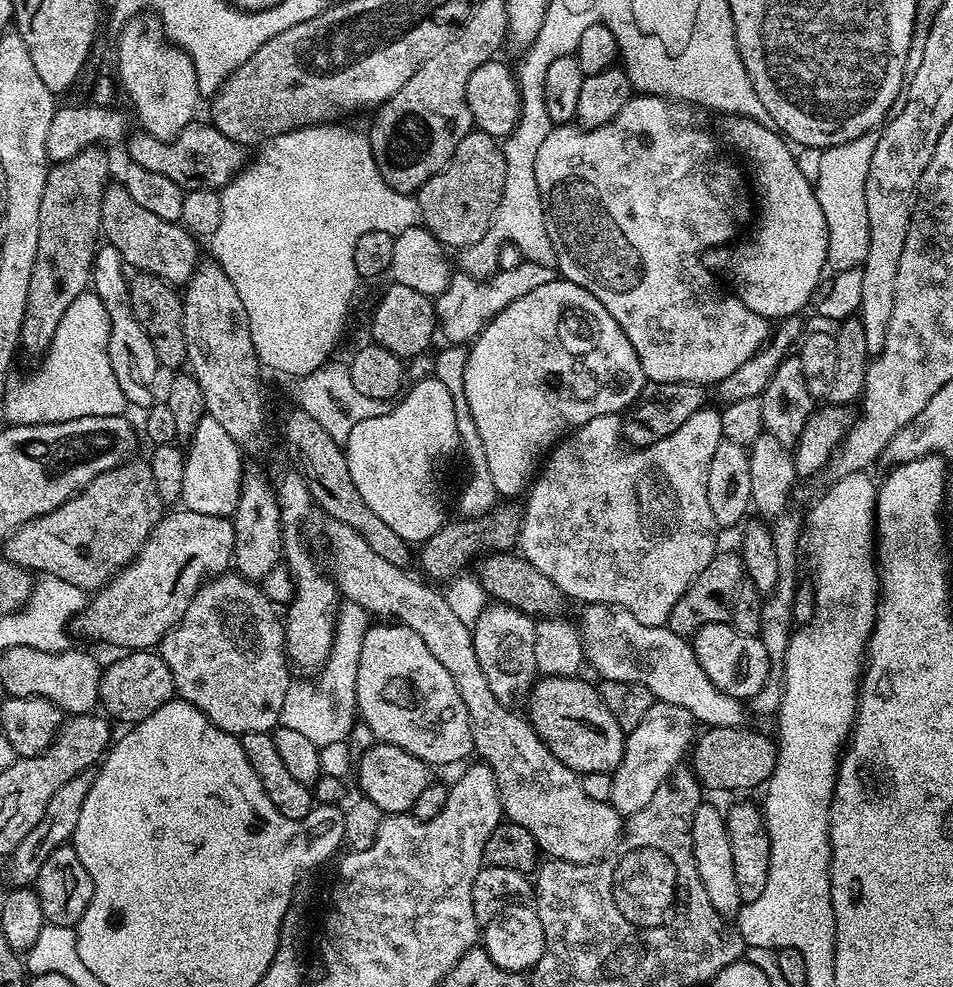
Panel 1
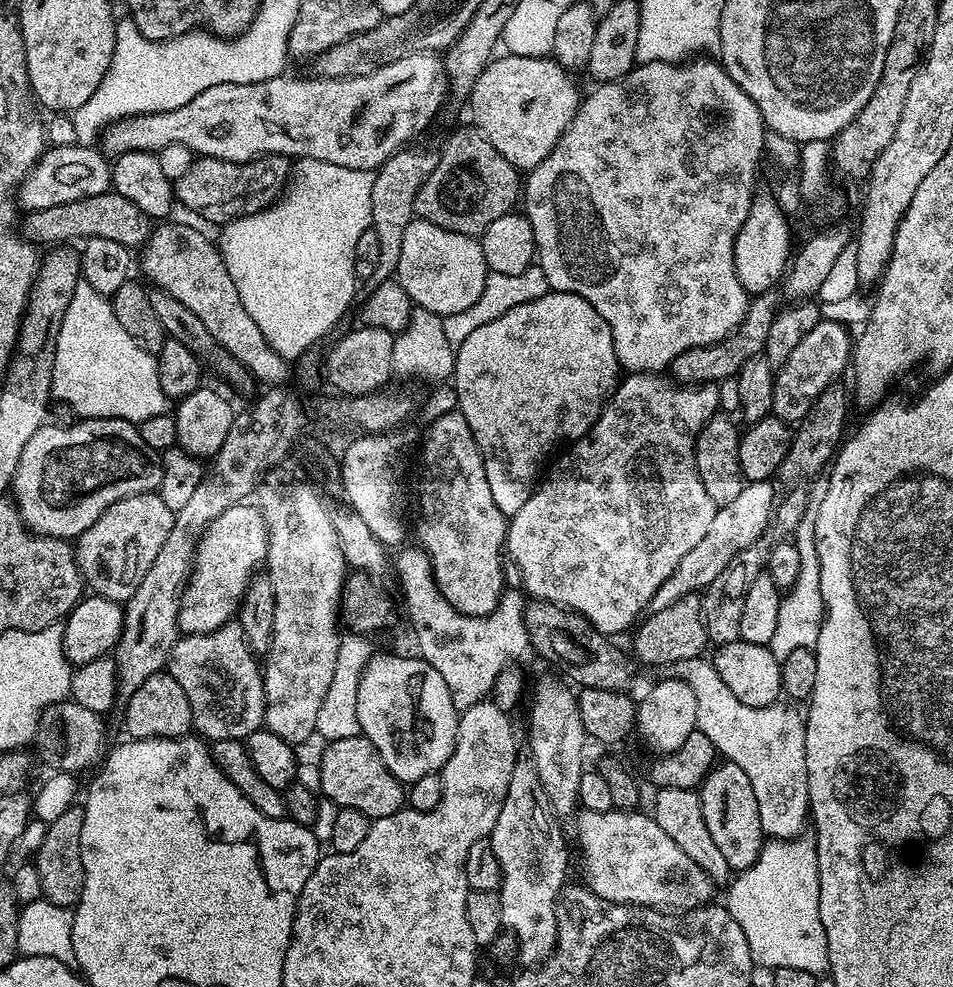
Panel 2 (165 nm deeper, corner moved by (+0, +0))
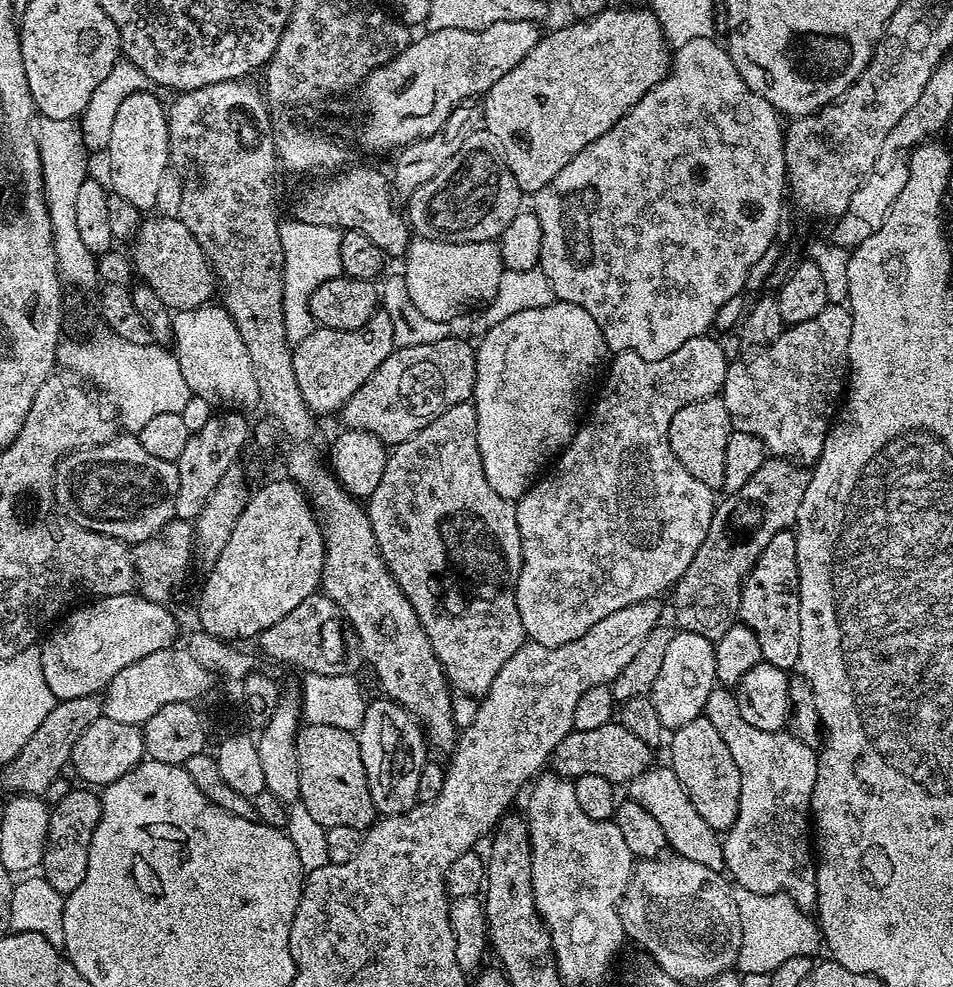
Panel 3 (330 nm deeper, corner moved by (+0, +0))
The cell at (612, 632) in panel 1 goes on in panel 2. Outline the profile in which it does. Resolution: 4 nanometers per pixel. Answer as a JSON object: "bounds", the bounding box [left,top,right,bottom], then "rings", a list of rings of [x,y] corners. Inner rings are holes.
{"bounds":[674,659,809,840],"rings":[[[711,659],[682,660],[674,665],[675,679],[684,680],[694,690],[698,702],[696,731],[706,734],[717,753],[727,763],[739,766],[758,798],[758,818],[762,820],[765,837],[790,840],[805,829],[809,819],[808,771],[806,770],[805,717],[784,702],[755,708],[734,698],[726,682],[718,678]]]}

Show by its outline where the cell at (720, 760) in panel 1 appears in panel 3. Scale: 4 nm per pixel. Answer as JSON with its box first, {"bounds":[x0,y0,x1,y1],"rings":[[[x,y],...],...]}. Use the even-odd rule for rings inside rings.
{"bounds":[550,722,653,786],"rings":[[[613,722],[597,726],[594,730],[568,732],[566,738],[562,738],[562,742],[558,742],[552,751],[550,764],[560,776],[575,778],[582,774],[598,774],[611,784],[624,786],[653,763],[652,756],[653,749],[648,748],[642,738],[630,734],[630,730],[626,730],[626,726],[619,722]]]}

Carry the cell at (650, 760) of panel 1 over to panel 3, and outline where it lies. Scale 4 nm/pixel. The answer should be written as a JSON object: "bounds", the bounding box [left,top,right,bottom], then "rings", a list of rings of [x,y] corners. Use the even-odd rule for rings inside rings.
{"bounds":[650,631,717,730],"rings":[[[677,631],[673,635],[650,693],[654,711],[665,730],[681,728],[686,726],[686,722],[694,722],[694,718],[704,715],[706,702],[713,688],[717,687],[715,653],[715,643],[702,638],[702,634]]]}

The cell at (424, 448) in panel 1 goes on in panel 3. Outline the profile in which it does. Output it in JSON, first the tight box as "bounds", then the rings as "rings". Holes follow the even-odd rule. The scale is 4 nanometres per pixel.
{"bounds":[471,299,610,502],"rings":[[[558,299],[550,306],[538,306],[538,310],[510,314],[510,318],[495,324],[479,340],[480,344],[475,345],[476,377],[471,403],[476,405],[482,470],[486,470],[486,482],[490,482],[494,494],[515,502],[527,494],[541,473],[575,438],[582,420],[580,407],[584,404],[584,395],[592,379],[601,375],[610,349],[606,338],[602,338],[602,330],[598,330],[598,322],[582,306]]]}

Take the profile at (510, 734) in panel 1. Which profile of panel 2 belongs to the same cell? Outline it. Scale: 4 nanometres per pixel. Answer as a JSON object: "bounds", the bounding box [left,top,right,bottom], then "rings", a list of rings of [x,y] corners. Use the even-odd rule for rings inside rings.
{"bounds":[575,810,714,914],"rings":[[[580,810],[575,813],[575,820],[580,864],[588,879],[585,881],[598,898],[615,904],[654,908],[665,914],[687,914],[711,901],[708,899],[714,885],[706,870],[693,862],[651,815],[643,816],[640,810]]]}

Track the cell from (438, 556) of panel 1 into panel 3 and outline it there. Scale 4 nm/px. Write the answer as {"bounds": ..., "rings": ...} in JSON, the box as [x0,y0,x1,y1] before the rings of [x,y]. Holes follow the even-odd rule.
{"bounds":[258,594,362,677],"rings":[[[317,594],[298,602],[282,622],[274,622],[258,637],[260,648],[272,660],[301,668],[301,673],[326,675],[348,675],[355,677],[362,668],[360,643],[356,632],[338,615],[338,609],[329,596]]]}

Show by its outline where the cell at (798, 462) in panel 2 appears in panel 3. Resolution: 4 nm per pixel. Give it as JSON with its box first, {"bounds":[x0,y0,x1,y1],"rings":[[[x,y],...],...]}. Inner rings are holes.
{"bounds":[671,458,810,641],"rings":[[[783,458],[765,459],[762,466],[742,490],[730,492],[717,503],[716,513],[710,518],[710,530],[706,530],[706,542],[698,546],[698,554],[694,554],[694,562],[686,566],[686,574],[671,589],[672,612],[676,615],[675,627],[681,632],[702,634],[702,638],[718,641],[732,624],[737,623],[740,611],[740,591],[744,579],[758,562],[762,550],[770,546],[770,538],[779,532],[787,532],[795,525],[798,506],[802,502],[802,494],[806,494],[806,486],[810,472],[807,467]]]}

